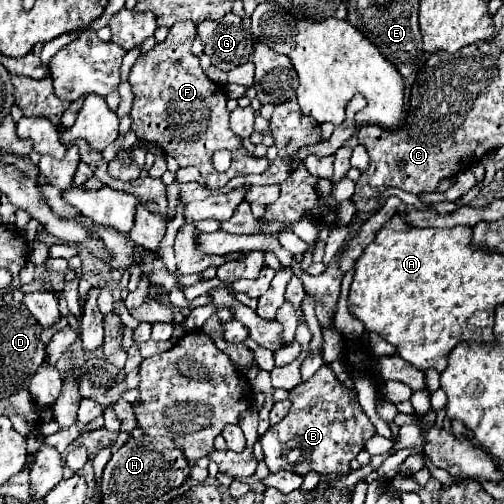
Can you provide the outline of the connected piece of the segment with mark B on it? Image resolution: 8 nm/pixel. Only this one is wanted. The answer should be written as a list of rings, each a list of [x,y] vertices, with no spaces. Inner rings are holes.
[[[321,366],[307,382],[289,392],[289,414],[259,438],[265,464],[271,472],[291,470],[305,476],[309,470],[319,474],[347,474],[349,462],[375,436],[375,426],[357,404],[355,396],[335,378],[329,366]],[[319,382],[319,384],[313,384]]]

